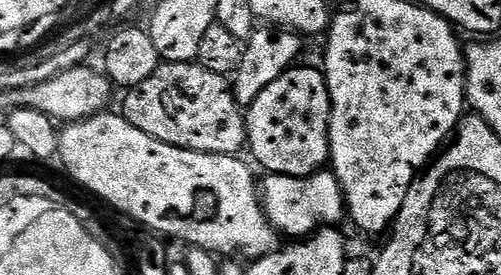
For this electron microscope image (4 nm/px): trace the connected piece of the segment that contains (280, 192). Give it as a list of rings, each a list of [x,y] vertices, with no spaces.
[[[321,171],[309,177],[268,173],[265,178],[258,185],[260,204],[264,207],[268,221],[279,234],[284,236],[285,233],[288,239],[308,239],[313,233],[325,227],[339,226],[339,221],[345,220],[344,189],[335,173]]]

